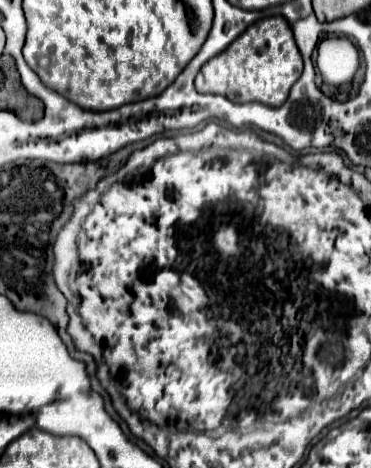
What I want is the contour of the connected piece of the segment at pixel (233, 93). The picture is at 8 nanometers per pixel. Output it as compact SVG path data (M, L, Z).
M266 17L252 23L226 51L212 57L200 69L200 73L196 75L196 91L224 95L236 103L258 101L264 105L280 107L288 97L292 81L298 79L300 73L302 57L294 43L294 35L288 21L284 17Z

